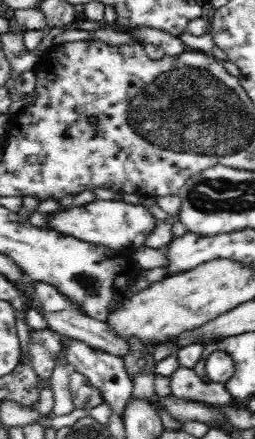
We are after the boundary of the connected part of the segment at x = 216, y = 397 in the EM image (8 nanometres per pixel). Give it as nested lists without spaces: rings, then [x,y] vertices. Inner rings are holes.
[[[179,363],[177,369],[170,375],[170,382],[172,395],[175,397],[204,403],[212,407],[232,406],[233,408],[238,408],[231,402],[231,397],[228,397],[227,392],[223,389],[223,384],[211,381],[205,383],[202,378],[195,373],[194,368],[185,367]]]

